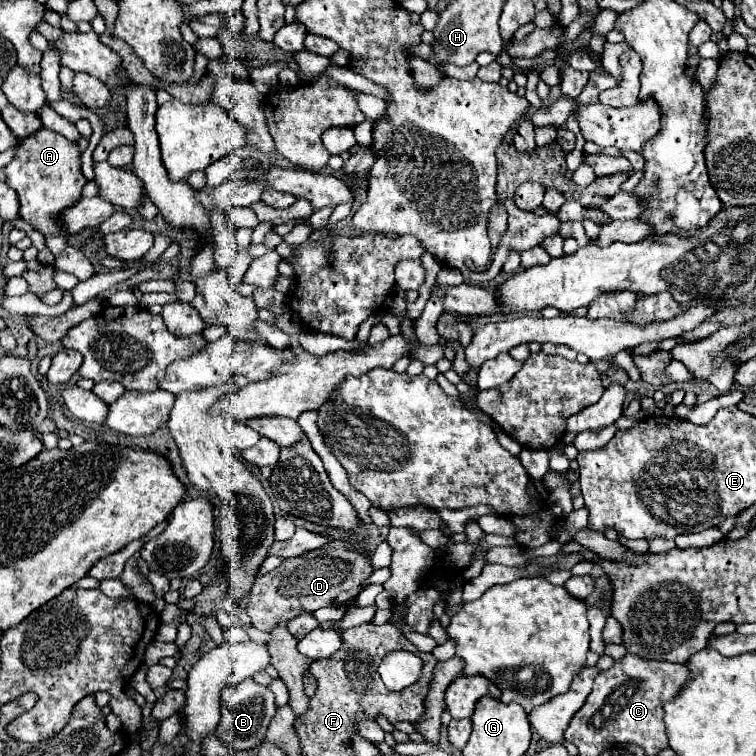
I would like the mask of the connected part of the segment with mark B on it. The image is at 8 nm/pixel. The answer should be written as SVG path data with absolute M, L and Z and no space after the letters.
M245 679L239 685L231 685L223 691L221 695L221 713L223 713L223 721L217 727L217 737L223 741L223 745L227 745L231 751L245 751L245 749L253 749L257 745L263 743L265 735L267 735L267 727L275 715L277 707L275 707L275 699L273 693L263 687L257 685L253 679Z

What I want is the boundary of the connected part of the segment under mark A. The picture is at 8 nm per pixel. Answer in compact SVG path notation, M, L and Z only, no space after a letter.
M39 129L37 133L21 141L13 161L5 167L5 175L7 185L13 187L19 195L19 217L37 231L41 231L45 237L67 237L59 223L59 215L81 199L83 187L87 185L87 179L81 173L77 143L67 141L55 131Z

